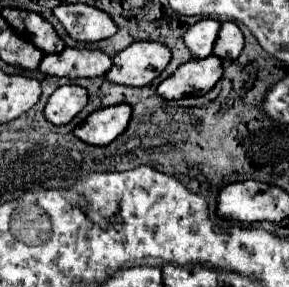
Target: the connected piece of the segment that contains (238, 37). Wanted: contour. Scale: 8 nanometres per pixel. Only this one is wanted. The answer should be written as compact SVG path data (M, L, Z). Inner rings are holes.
M230 21L222 23L218 39L214 43L214 55L222 61L222 67L228 67L242 53L242 47L244 47L244 37L238 25Z

